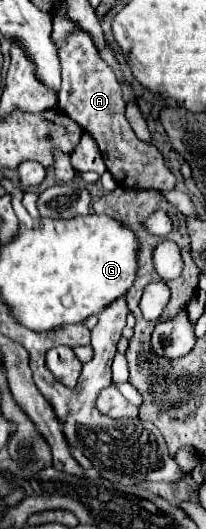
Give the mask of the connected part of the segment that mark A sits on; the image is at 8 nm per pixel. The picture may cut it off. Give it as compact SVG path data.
M73 21L73 27L75 29L65 37L65 43L57 47L63 79L57 107L61 107L61 111L65 111L65 115L69 115L73 121L81 123L85 131L95 139L105 159L107 171L113 175L119 187L157 191L175 189L175 175L165 165L161 151L153 143L137 139L131 125L127 123L121 85L113 69L101 59L87 31L77 21Z

